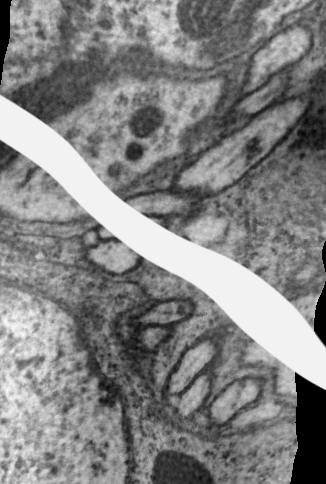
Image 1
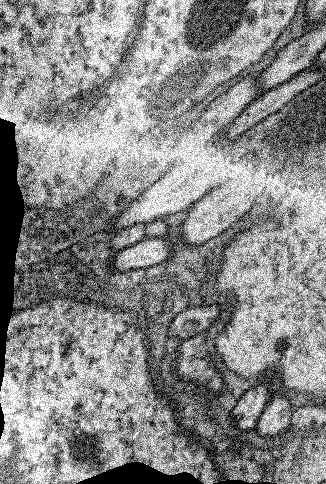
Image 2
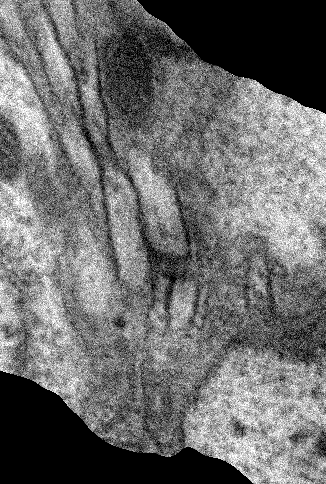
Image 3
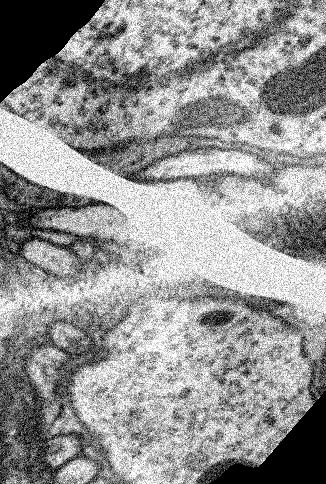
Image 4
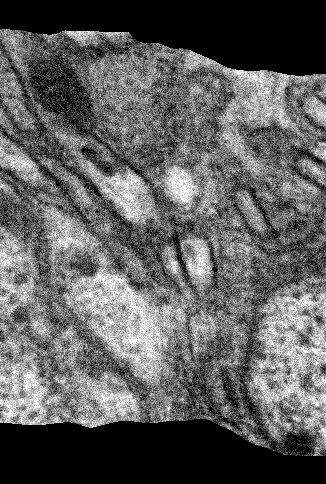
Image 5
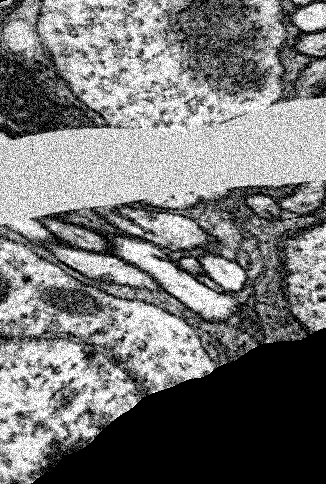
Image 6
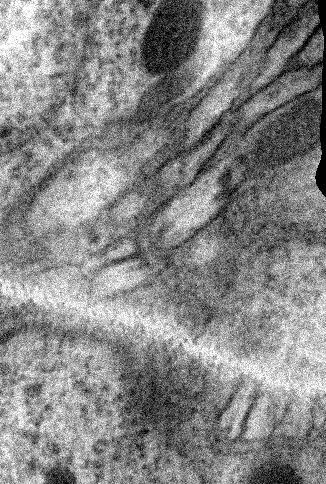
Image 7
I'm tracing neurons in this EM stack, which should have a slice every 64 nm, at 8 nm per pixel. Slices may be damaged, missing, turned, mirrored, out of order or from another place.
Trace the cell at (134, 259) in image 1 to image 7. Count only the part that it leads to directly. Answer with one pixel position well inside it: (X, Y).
(116, 278)

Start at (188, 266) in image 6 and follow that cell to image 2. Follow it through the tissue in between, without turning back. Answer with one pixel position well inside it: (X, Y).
(159, 228)

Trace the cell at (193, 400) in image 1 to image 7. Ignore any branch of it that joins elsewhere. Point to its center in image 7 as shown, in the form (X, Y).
(260, 424)

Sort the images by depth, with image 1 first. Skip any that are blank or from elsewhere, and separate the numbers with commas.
1, 5, 7, 3, 2, 4, 6

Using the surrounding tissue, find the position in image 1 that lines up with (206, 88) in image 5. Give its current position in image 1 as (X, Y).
(301, 264)

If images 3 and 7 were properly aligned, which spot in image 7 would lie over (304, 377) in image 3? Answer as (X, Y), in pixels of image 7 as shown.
(108, 427)

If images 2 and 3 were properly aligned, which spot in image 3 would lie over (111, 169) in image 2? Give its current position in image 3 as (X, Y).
(91, 321)

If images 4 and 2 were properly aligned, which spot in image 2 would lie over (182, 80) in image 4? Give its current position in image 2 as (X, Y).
(118, 91)

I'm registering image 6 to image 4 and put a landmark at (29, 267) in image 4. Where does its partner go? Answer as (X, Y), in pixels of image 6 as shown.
(240, 264)

